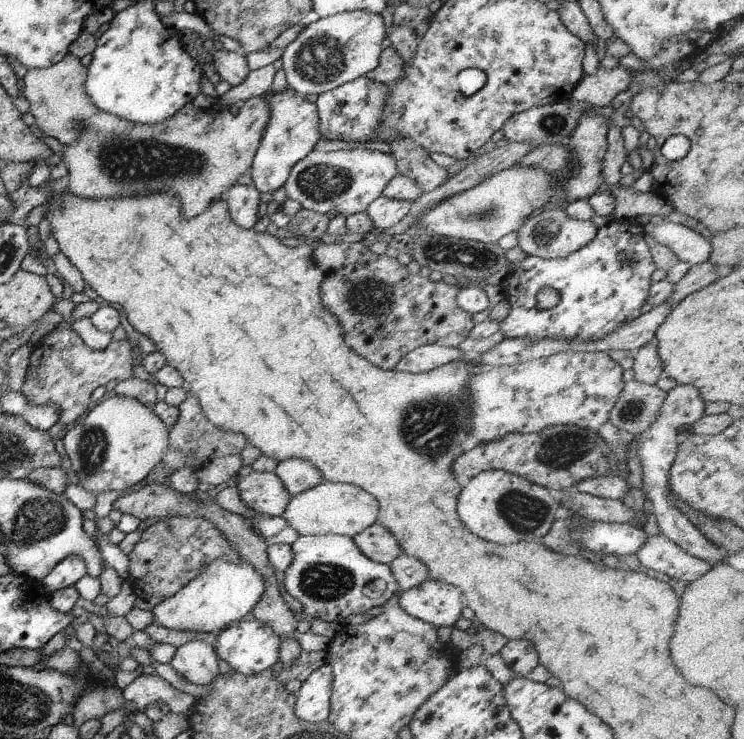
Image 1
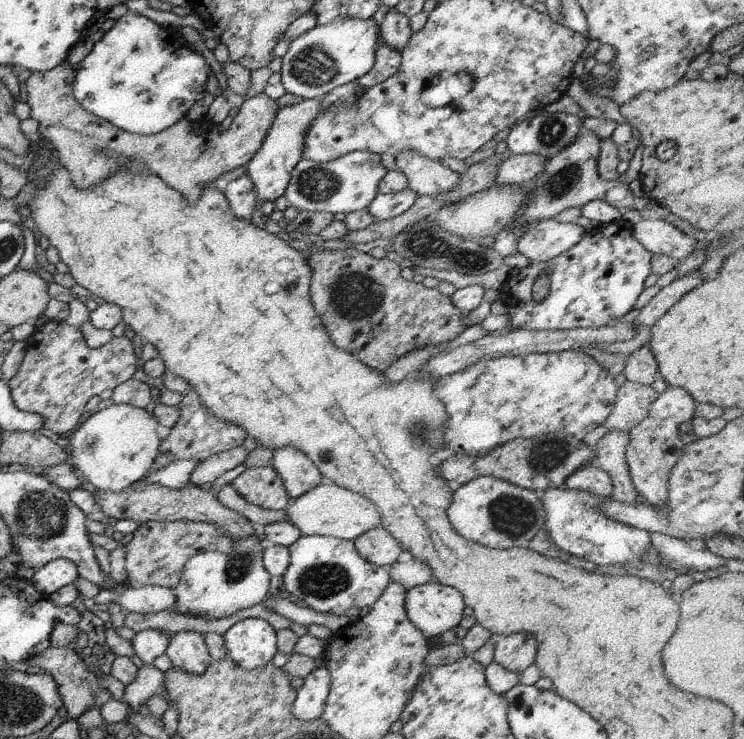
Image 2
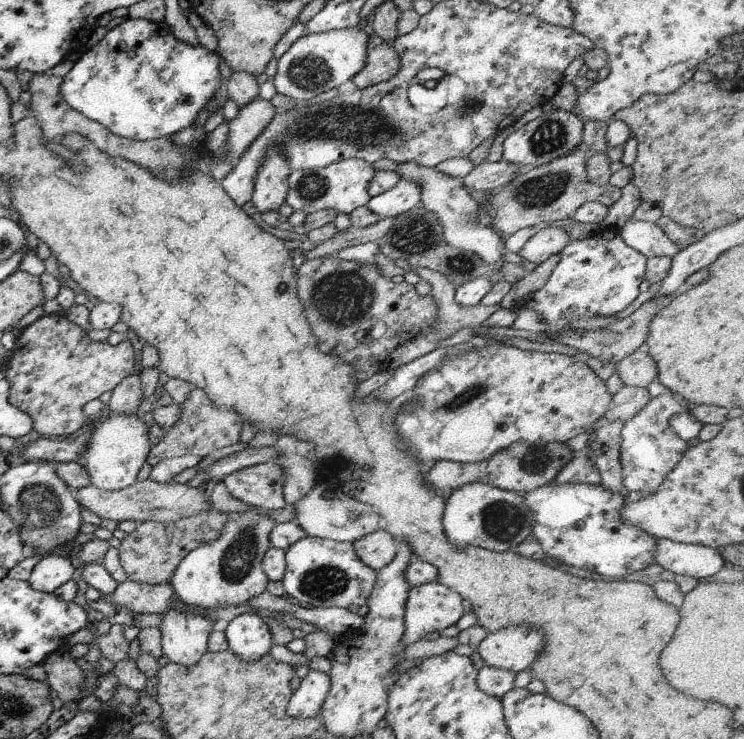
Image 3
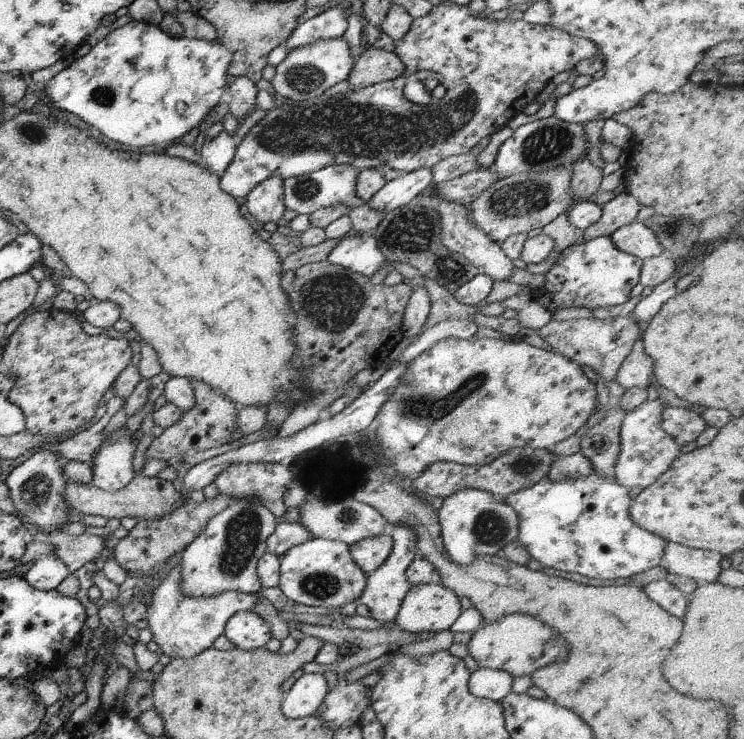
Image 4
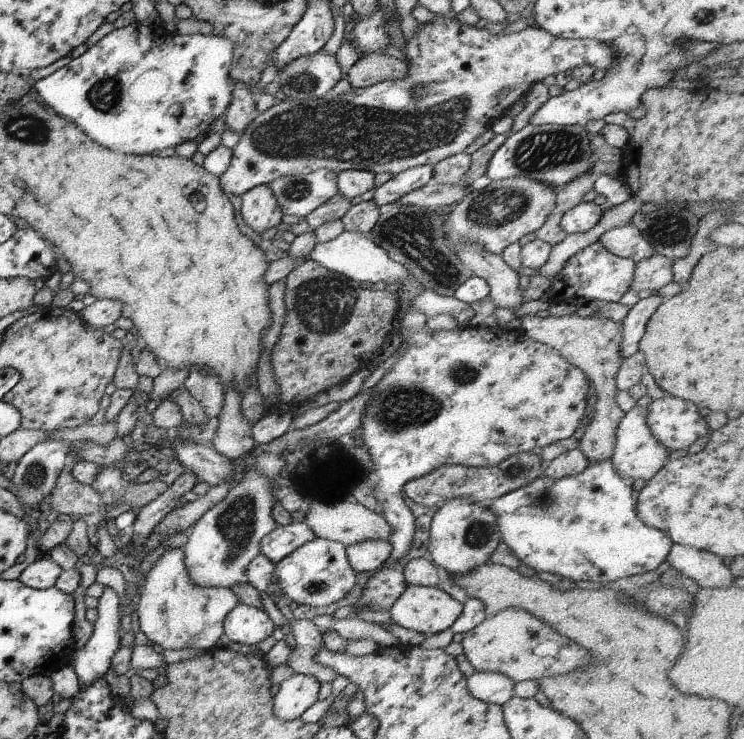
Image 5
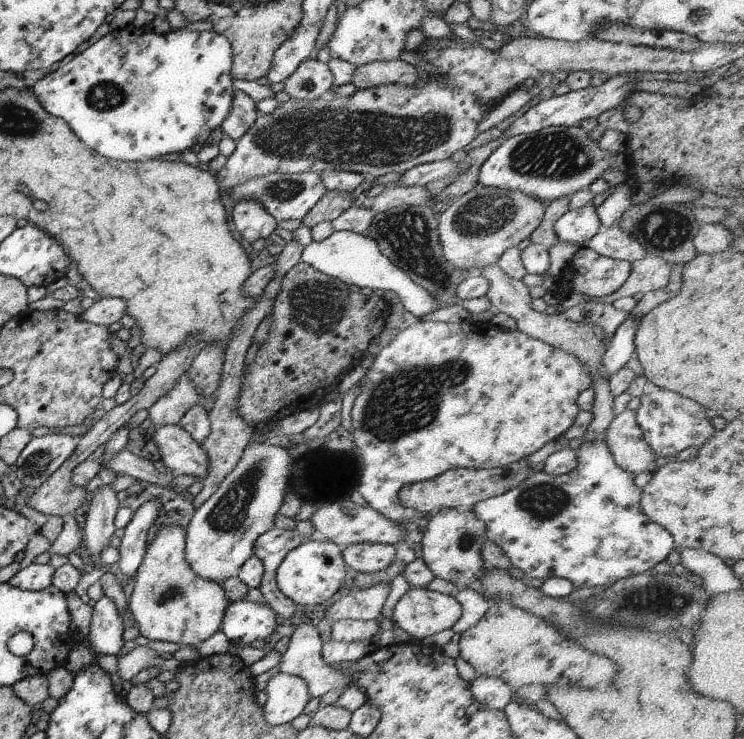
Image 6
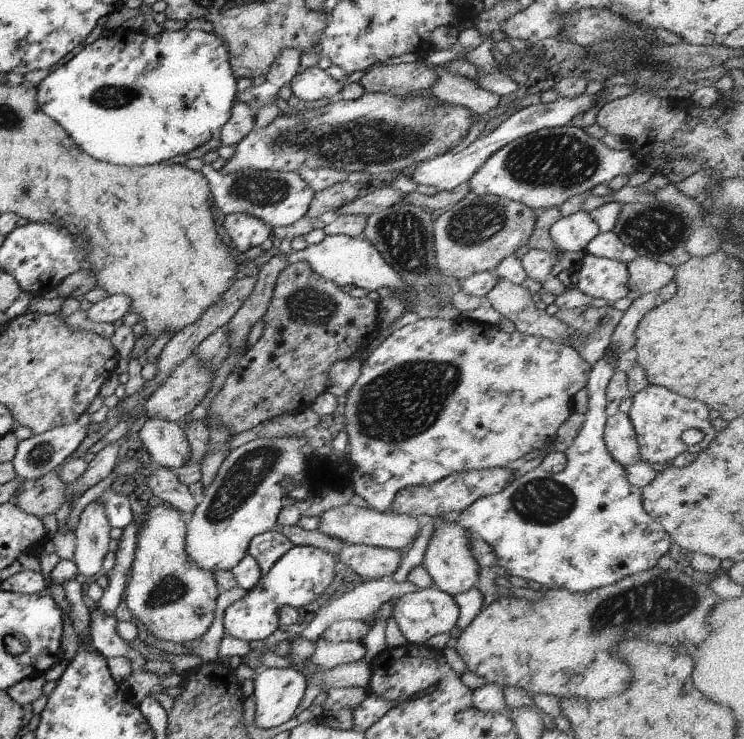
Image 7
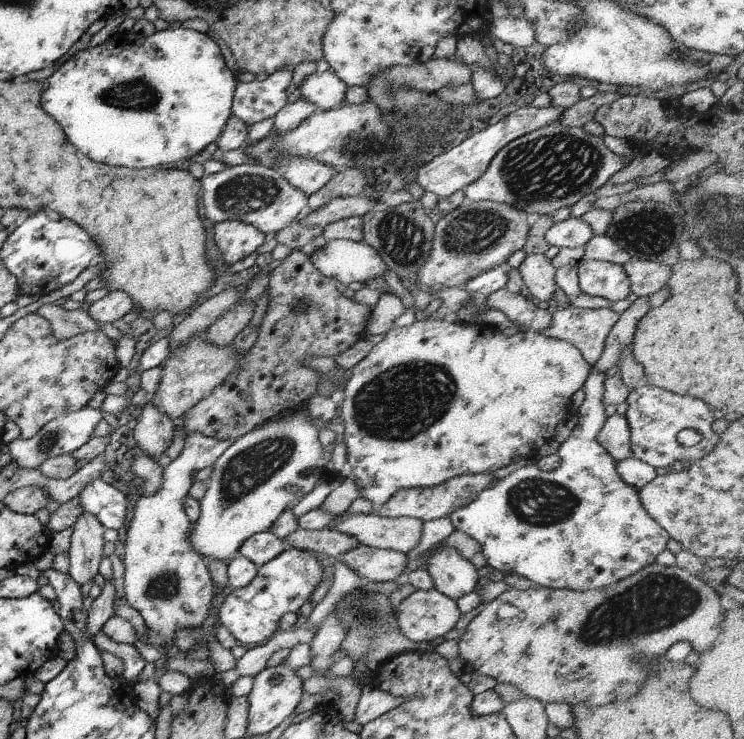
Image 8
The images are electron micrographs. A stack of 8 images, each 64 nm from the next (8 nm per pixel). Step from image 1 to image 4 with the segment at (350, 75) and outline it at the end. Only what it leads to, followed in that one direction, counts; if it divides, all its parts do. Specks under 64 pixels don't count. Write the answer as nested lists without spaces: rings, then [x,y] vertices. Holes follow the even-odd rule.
[[[342,35],[328,40],[316,40],[312,44],[290,50],[286,58],[276,66],[276,75],[271,81],[276,95],[294,102],[316,100],[329,88],[348,79],[354,68],[355,58],[350,54],[350,44]]]

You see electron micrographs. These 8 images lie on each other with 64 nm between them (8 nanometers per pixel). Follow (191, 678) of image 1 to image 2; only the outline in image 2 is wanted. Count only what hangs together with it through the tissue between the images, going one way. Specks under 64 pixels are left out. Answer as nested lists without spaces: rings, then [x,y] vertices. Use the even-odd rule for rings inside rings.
[[[180,631],[170,634],[165,651],[171,664],[190,674],[206,672],[211,662],[210,652],[205,642],[205,634],[197,631]]]

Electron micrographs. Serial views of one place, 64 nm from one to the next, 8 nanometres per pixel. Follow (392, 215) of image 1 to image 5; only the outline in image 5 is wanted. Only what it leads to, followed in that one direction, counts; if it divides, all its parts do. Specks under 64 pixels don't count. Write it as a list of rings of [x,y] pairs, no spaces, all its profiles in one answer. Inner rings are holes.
[[[423,165],[394,175],[386,184],[374,189],[372,201],[380,209],[396,203],[409,193],[430,184],[433,173],[434,167]]]

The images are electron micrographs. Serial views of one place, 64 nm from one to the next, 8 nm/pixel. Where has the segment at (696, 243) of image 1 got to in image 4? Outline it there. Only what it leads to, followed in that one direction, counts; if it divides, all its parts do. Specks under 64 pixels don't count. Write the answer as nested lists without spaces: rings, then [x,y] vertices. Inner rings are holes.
[[[632,222],[618,228],[610,236],[610,240],[622,252],[632,254],[642,260],[658,257],[664,253],[664,248],[658,242],[656,234],[640,222]]]

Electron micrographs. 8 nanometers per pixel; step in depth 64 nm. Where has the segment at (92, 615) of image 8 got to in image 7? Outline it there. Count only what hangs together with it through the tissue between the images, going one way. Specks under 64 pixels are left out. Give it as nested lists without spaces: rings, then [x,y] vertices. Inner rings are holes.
[[[141,517],[134,518],[133,522],[126,526],[116,553],[116,565],[108,574],[109,585],[102,592],[100,600],[96,602],[100,614],[118,614],[117,608],[121,604],[124,588],[128,581],[128,574],[134,562],[134,552],[136,552],[136,536],[138,528],[142,524]]]

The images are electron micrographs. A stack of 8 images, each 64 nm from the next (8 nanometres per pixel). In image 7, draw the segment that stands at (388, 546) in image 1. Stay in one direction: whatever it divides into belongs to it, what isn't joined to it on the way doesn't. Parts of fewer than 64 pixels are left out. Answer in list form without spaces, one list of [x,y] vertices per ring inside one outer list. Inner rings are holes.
[[[347,545],[338,553],[338,560],[346,565],[348,570],[355,572],[365,580],[380,579],[391,576],[398,570],[401,564],[401,555],[398,550],[368,545]]]

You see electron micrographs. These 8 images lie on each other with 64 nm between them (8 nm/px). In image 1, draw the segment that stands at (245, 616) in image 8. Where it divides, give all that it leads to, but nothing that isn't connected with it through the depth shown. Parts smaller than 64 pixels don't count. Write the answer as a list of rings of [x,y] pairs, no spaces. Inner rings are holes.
[[[337,534],[299,536],[291,547],[293,560],[284,573],[286,588],[302,603],[303,612],[311,618],[318,617],[324,622],[344,624],[344,620],[352,614],[364,614],[372,608],[394,602],[392,596],[399,588],[391,568],[387,564],[378,564],[366,558],[358,550],[353,537]],[[254,618],[239,620],[230,623],[228,628],[224,627],[216,638],[215,653],[218,658],[224,658],[228,662],[232,670],[240,672],[240,674],[258,674],[262,670],[272,668],[279,661],[280,641],[279,636],[264,622],[260,622]]]

